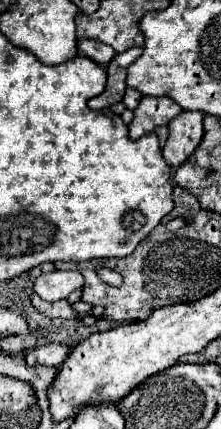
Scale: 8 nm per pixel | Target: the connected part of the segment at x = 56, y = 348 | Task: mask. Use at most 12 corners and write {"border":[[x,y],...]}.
{"border":[[51,342],[29,350],[29,366],[61,366],[67,344]]}

